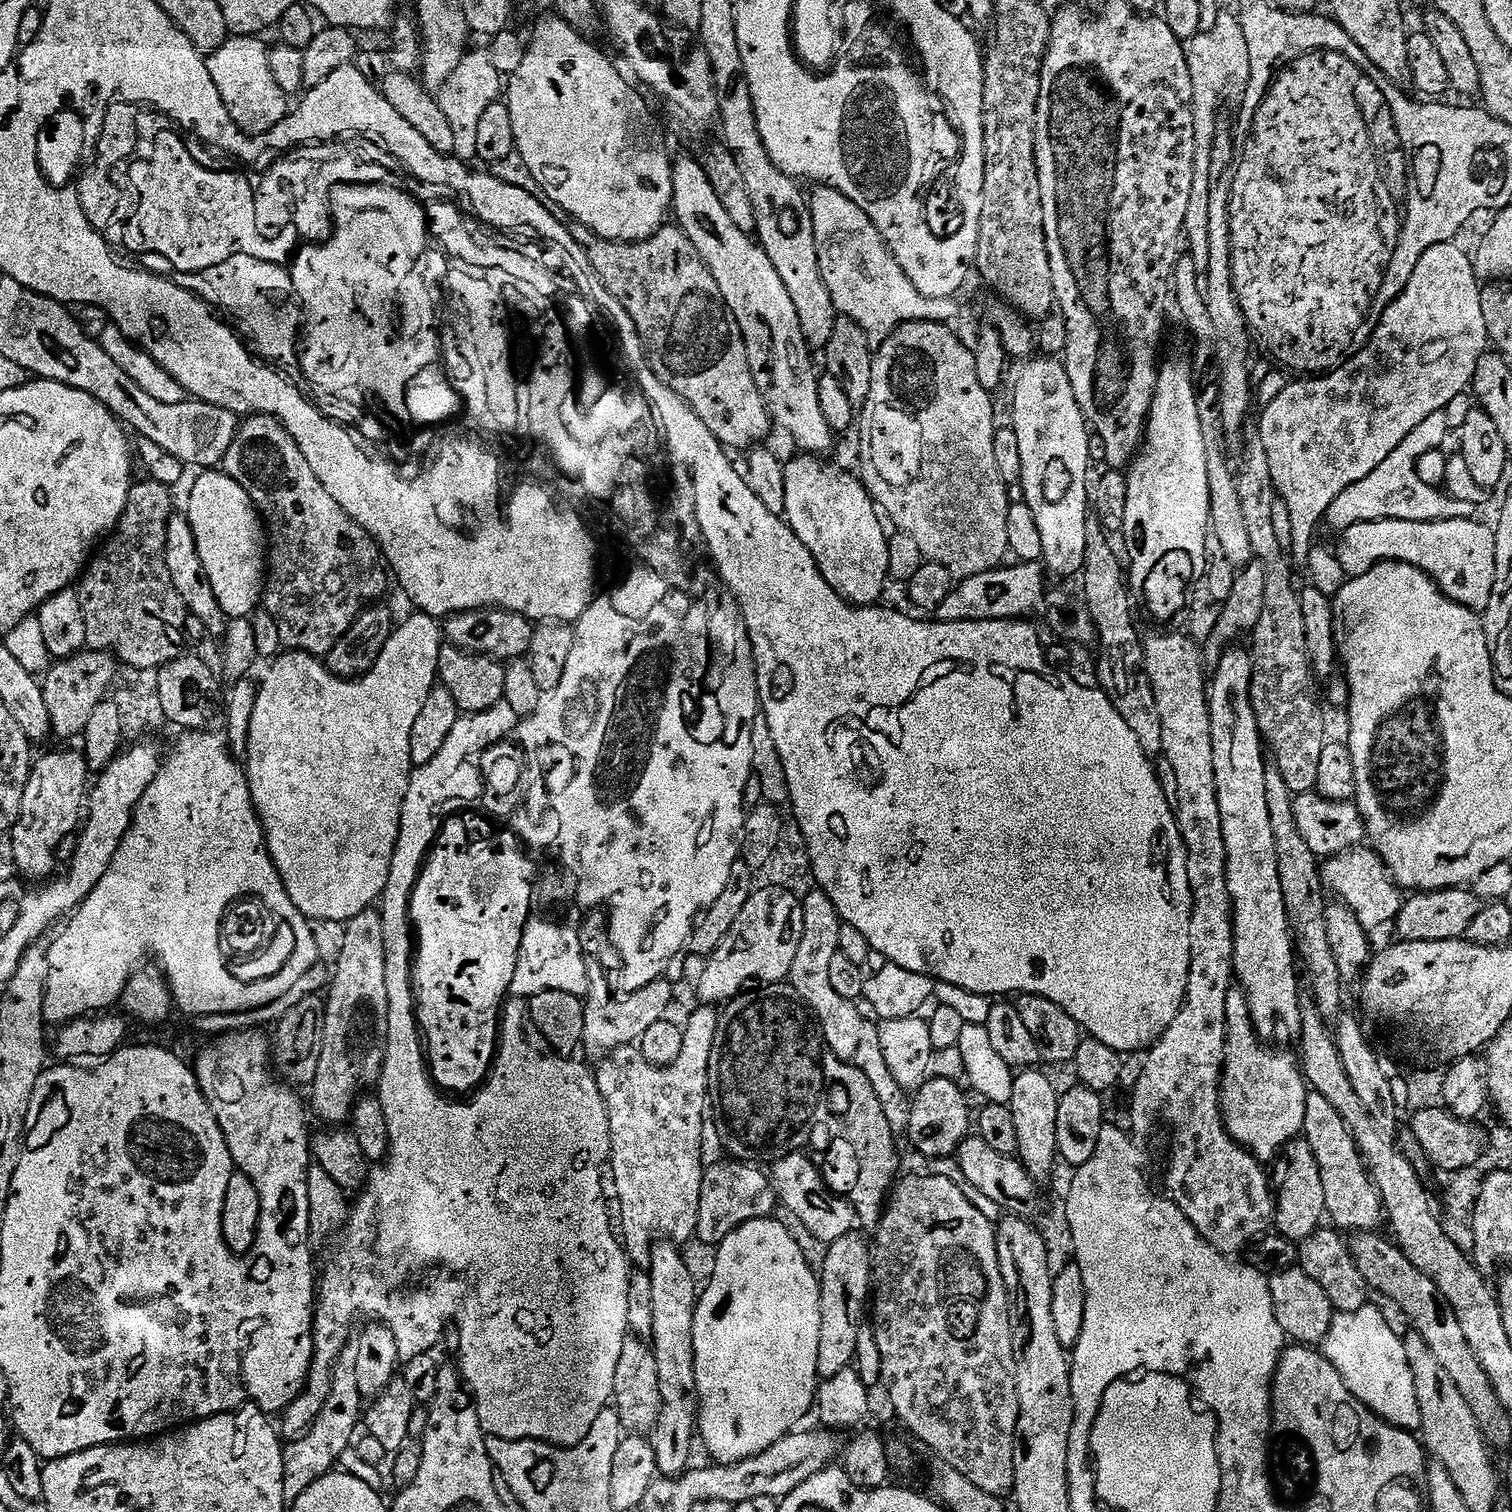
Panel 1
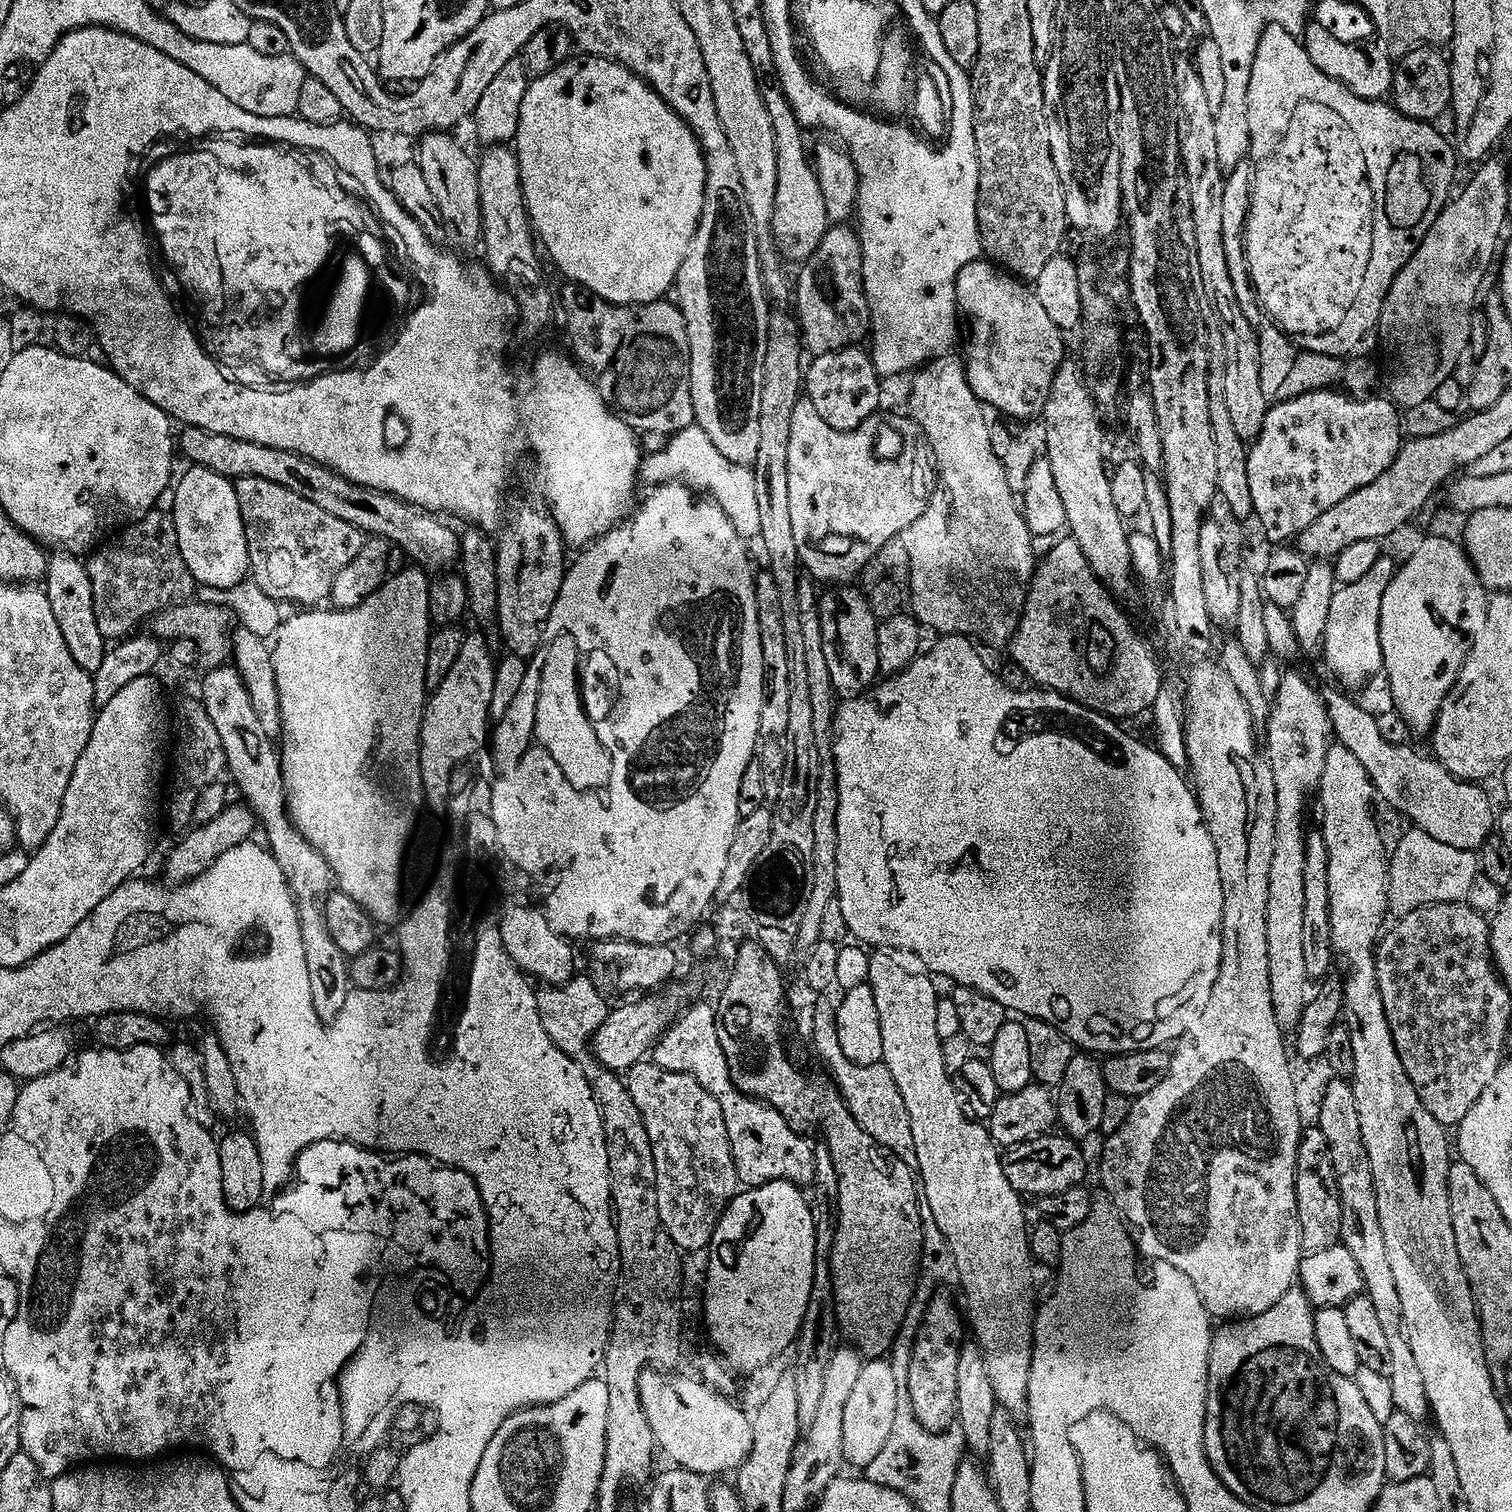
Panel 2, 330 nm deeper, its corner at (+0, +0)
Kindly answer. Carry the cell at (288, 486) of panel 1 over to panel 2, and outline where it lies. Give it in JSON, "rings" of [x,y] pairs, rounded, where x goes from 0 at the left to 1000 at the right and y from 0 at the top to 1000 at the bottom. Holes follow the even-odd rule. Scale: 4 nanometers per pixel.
{"rings":[[[160,316],[155,318],[155,321],[163,351],[166,383],[183,397],[189,397],[196,401],[214,400],[212,399],[219,395],[224,380],[240,364],[241,353],[231,348],[231,345],[226,345],[226,343],[221,343],[221,340],[216,340],[213,335],[208,335],[208,332],[200,329],[200,327],[189,324],[189,321],[176,319],[176,316]]]}

